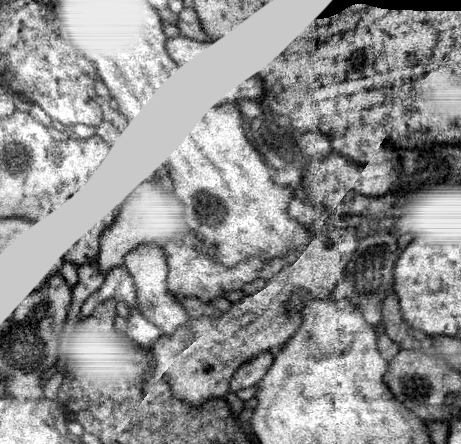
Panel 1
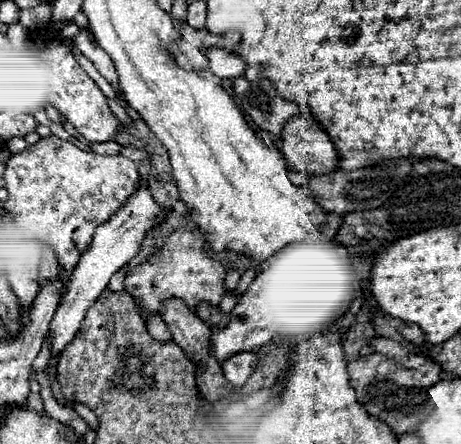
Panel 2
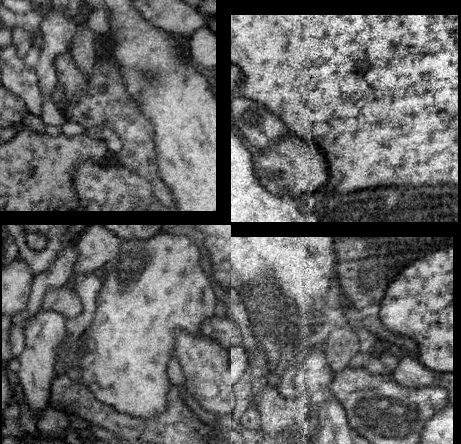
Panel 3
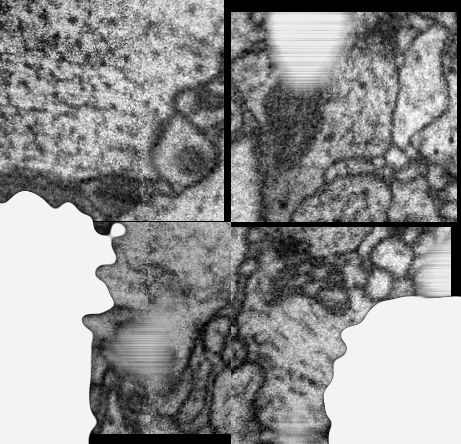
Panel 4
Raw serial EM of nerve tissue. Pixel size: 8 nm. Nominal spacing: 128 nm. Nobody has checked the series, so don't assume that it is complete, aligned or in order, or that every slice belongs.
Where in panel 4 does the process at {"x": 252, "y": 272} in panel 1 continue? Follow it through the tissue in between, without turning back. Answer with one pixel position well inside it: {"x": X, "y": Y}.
{"x": 324, "y": 344}

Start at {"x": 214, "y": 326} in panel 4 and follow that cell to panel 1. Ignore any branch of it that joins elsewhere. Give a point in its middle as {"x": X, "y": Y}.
{"x": 253, "y": 370}

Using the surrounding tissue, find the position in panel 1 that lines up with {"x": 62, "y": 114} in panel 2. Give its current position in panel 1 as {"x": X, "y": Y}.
{"x": 30, "y": 96}

